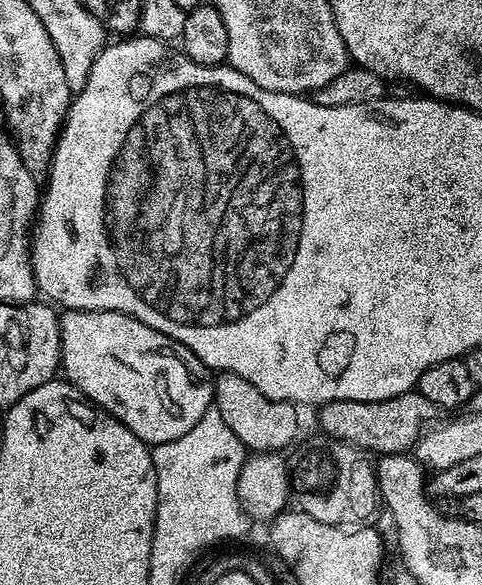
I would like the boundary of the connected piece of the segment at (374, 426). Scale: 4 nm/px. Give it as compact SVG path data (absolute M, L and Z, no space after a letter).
M413 389L382 401L334 401L319 408L320 427L329 439L349 443L365 453L381 457L411 452L429 425L437 422L438 408Z

